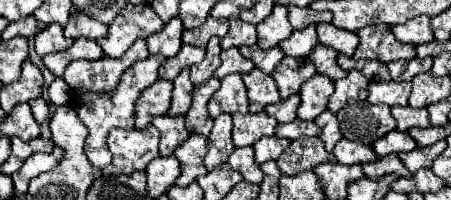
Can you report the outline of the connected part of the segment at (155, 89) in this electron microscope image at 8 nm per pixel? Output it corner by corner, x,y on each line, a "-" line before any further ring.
158,79
140,97
140,105
136,111
138,115
136,127
146,129
146,125
150,125
156,115
166,115
170,109
170,101
172,101
172,81

